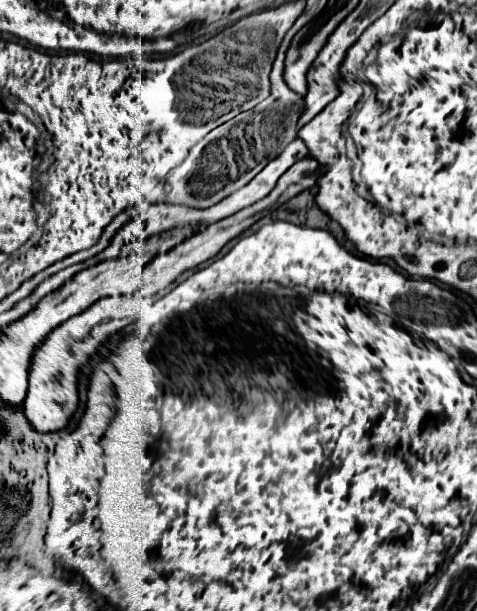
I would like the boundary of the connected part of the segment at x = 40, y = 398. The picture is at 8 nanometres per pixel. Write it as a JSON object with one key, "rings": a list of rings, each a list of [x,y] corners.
{"rings":[[[134,296],[104,298],[92,304],[92,308],[88,308],[86,312],[66,320],[66,324],[60,324],[56,332],[52,332],[36,348],[30,364],[30,386],[24,398],[24,412],[38,432],[54,432],[68,424],[70,416],[78,406],[78,390],[76,390],[78,366],[88,362],[88,358],[96,352],[96,348],[104,340],[110,338],[110,334],[132,324],[136,318],[138,318],[138,306]]]}

